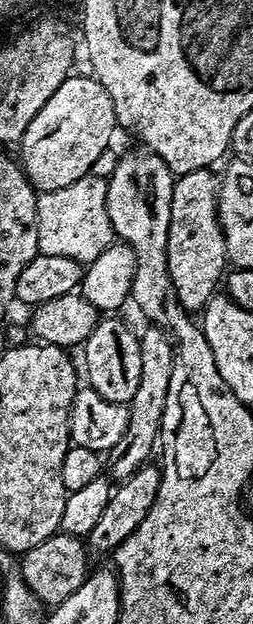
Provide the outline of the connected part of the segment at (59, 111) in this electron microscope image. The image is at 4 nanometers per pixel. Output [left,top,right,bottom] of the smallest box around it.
[21,77,116,192]

